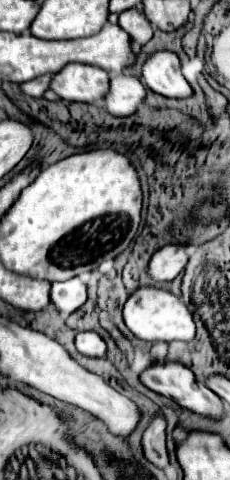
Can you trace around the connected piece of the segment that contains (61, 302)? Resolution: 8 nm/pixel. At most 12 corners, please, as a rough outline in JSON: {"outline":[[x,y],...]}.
{"outline":[[78,278],[54,282],[50,300],[66,318],[86,302]]}

